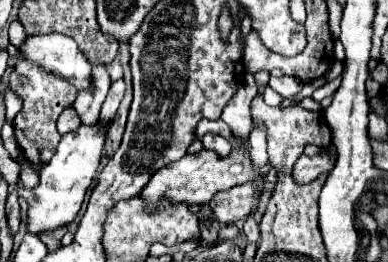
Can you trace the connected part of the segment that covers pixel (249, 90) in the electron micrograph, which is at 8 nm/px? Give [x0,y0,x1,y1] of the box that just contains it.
[221,75,257,137]

